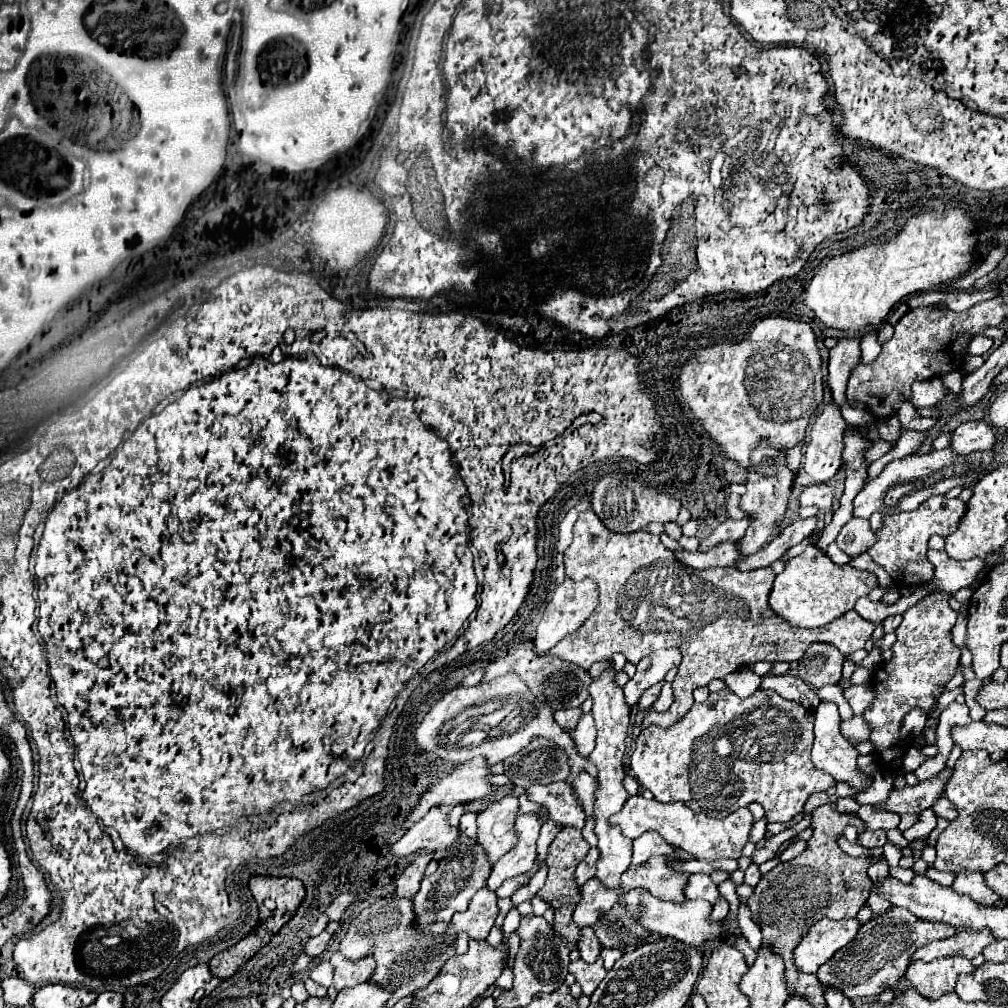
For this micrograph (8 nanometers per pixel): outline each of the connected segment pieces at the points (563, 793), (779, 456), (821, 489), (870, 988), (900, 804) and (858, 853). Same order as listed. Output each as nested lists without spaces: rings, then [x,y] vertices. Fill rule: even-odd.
[[[566,781],[550,783],[550,785],[532,785],[526,789],[530,801],[546,805],[550,811],[550,819],[582,829],[584,827],[584,807],[580,805],[578,797],[574,795],[574,787]]]
[[[760,441],[752,453],[750,453],[750,467],[746,467],[746,493],[740,499],[740,507],[754,517],[746,535],[738,541],[738,549],[742,553],[742,557],[748,557],[752,553],[756,553],[776,531],[776,523],[782,521],[784,511],[786,511],[786,499],[790,493],[790,487],[794,483],[794,471],[788,469],[786,465],[786,451],[784,449],[774,449],[770,445],[770,441]]]
[[[824,483],[820,485],[808,485],[802,489],[798,497],[800,505],[816,505],[820,509],[828,509],[832,505],[832,489]]]
[[[890,907],[882,915],[872,917],[868,923],[864,923],[858,929],[856,937],[842,949],[838,949],[834,957],[818,969],[818,981],[822,983],[822,987],[842,989],[842,993],[846,993],[846,997],[852,1001],[874,997],[882,993],[882,987],[886,985],[890,985],[894,993],[900,993],[896,989],[896,983],[906,973],[914,951],[934,939],[946,939],[954,935],[954,931],[956,929],[952,925],[922,921],[904,907]]]
[[[944,769],[936,773],[934,777],[920,781],[914,787],[902,787],[898,791],[892,791],[888,801],[882,803],[882,809],[890,809],[894,813],[920,813],[926,807],[932,807],[932,803],[944,793],[946,783],[954,775],[954,769]]]
[[[840,837],[840,839],[838,839],[838,845],[842,847],[842,851],[846,851],[846,853],[848,853],[848,855],[852,855],[852,857],[870,857],[870,853],[868,853],[868,849],[866,849],[866,847],[852,845],[852,843],[848,843],[848,841],[846,841],[846,837]]]

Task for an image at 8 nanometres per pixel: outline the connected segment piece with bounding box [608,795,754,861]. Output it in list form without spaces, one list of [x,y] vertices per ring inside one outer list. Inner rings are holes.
[[[632,795],[624,803],[622,811],[612,815],[608,823],[620,827],[622,833],[630,839],[640,837],[642,831],[652,829],[652,831],[660,833],[666,843],[682,847],[684,851],[688,851],[696,859],[714,861],[714,859],[720,859],[720,857],[738,859],[742,855],[740,851],[750,837],[750,829],[752,829],[754,819],[752,819],[752,813],[748,809],[738,809],[724,819],[714,819],[714,817],[708,817],[708,815],[702,815],[702,813],[694,815],[694,811],[682,801],[678,801],[678,803],[658,803],[654,799],[644,799],[642,795]]]

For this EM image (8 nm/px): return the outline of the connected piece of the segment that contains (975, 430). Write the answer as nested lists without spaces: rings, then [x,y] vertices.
[[[984,421],[960,423],[952,431],[950,449],[956,455],[966,455],[966,453],[972,453],[972,451],[986,451],[986,449],[992,449],[994,435],[996,435],[994,427],[990,427]]]

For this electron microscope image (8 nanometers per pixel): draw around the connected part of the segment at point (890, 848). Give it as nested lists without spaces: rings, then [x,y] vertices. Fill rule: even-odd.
[[[886,843],[886,845],[884,845],[884,857],[886,857],[886,861],[888,861],[890,867],[898,867],[898,861],[900,861],[902,853],[900,853],[900,849],[898,849],[896,845]]]

